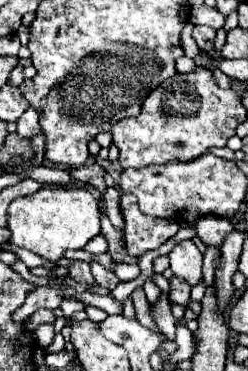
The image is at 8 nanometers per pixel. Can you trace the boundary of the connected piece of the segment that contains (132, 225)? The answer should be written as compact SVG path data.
M130 193L121 195L120 211L126 221L126 229L124 229L126 251L132 257L140 257L147 251L158 249L162 243L174 237L180 225L174 221L162 221L162 219L144 215L138 209L138 203L135 200L136 197Z

